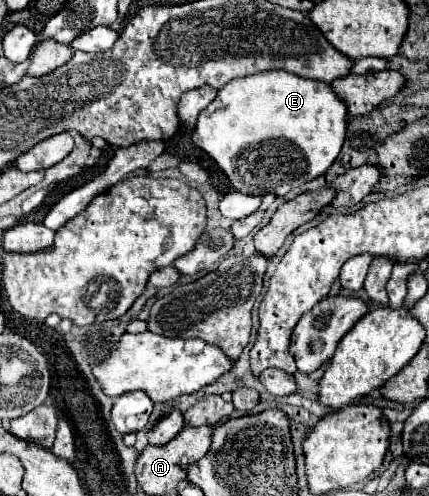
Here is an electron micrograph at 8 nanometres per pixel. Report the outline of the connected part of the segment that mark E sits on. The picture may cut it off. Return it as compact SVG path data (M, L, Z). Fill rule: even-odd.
M263 71L229 81L197 119L193 143L225 171L231 185L247 195L287 195L291 189L323 175L337 159L347 131L347 107L329 83L305 79L287 71Z

